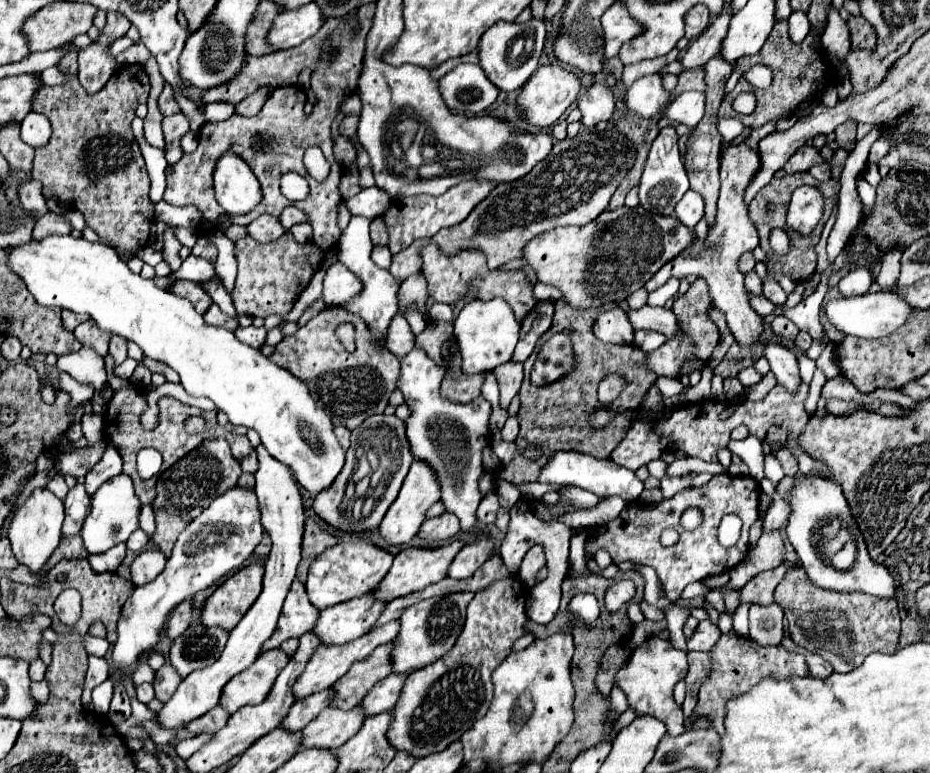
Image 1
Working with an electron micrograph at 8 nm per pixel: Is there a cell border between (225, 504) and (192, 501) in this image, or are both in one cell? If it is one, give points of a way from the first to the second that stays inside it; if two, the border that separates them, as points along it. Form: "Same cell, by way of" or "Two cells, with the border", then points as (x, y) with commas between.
Two cells, with the border (167, 558), (171, 555), (172, 549), (178, 540), (178, 535), (216, 497), (223, 495), (229, 488), (237, 486)

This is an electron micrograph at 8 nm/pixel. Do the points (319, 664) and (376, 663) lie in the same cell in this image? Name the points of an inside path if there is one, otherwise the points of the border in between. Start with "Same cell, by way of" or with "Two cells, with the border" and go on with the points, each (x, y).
Two cells, with the border (333, 684), (338, 682), (338, 679), (341, 679), (355, 662), (366, 659), (366, 657), (372, 654), (374, 649), (384, 645)

